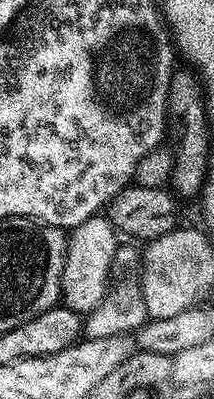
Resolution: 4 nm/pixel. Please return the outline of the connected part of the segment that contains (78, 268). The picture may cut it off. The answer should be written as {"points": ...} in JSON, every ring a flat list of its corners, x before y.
{"points":[[98,215,70,230,66,240,64,271,61,276,61,298,64,308,88,315,103,303,109,291,113,260,119,244,119,234,108,216]]}

